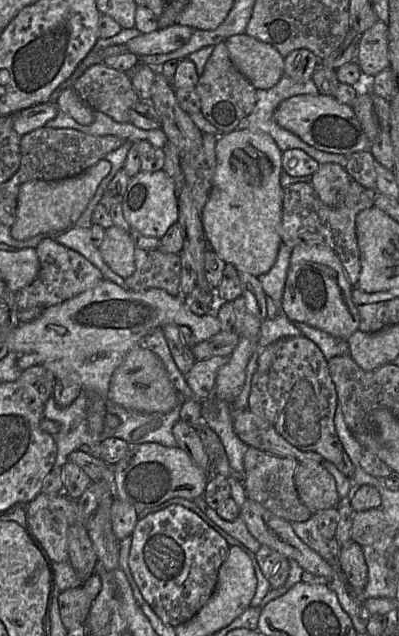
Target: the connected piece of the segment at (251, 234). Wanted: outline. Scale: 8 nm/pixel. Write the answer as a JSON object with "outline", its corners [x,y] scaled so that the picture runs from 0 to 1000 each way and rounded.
{"outline":[[[584,204],[546,215],[539,233],[541,266],[526,307],[504,335],[511,369],[524,388],[594,426],[647,437],[687,418],[707,384],[702,355],[712,296],[702,289],[707,237],[689,220],[654,206]]]}

